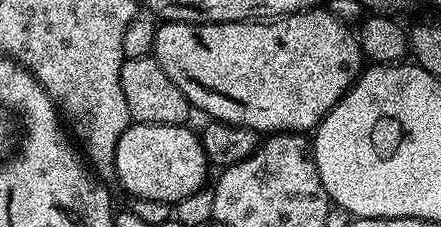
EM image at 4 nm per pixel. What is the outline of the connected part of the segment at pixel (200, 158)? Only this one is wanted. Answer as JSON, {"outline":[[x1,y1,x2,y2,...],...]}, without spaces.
{"outline":[[129,124,128,130,118,139,115,180,124,184,124,189,132,193,133,198,158,199,169,203,178,203,186,195,205,188,210,170,208,156,199,136,183,125,142,125]]}

